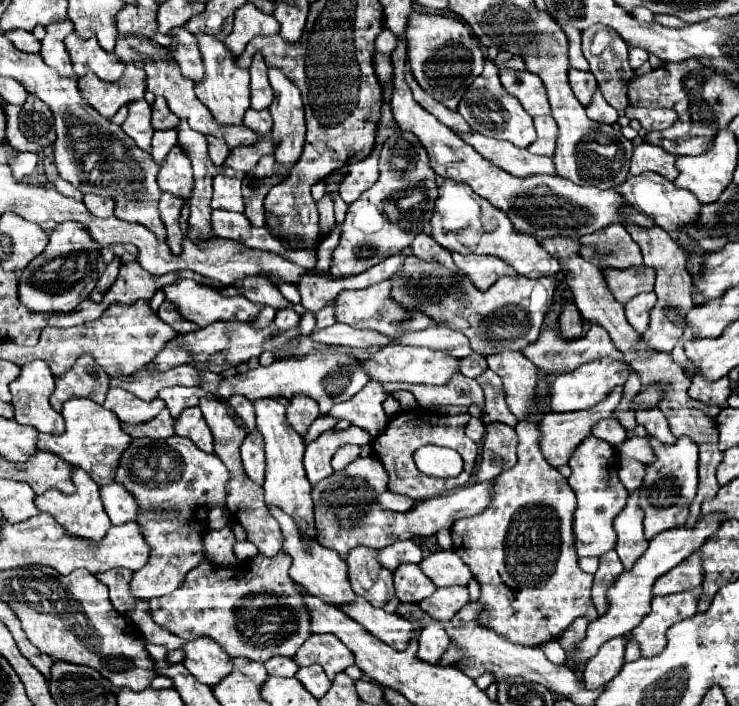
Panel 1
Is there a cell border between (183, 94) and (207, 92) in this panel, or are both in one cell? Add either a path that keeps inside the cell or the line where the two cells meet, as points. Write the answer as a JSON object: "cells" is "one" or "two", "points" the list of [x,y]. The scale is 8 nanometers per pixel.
{"cells":"two","points":[[195,82],[195,94],[208,107],[218,123],[221,123],[223,126],[242,124]]}

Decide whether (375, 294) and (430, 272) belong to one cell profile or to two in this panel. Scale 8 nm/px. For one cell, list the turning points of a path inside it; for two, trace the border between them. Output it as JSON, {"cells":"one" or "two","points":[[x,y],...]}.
{"cells":"two","points":[[391,279],[392,297],[397,302],[400,302],[406,309],[421,311],[429,315],[429,318],[434,318],[441,324]]}

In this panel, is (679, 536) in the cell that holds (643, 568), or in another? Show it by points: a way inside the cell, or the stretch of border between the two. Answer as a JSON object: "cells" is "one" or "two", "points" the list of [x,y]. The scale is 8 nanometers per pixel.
{"cells":"one","points":[[660,552]]}

